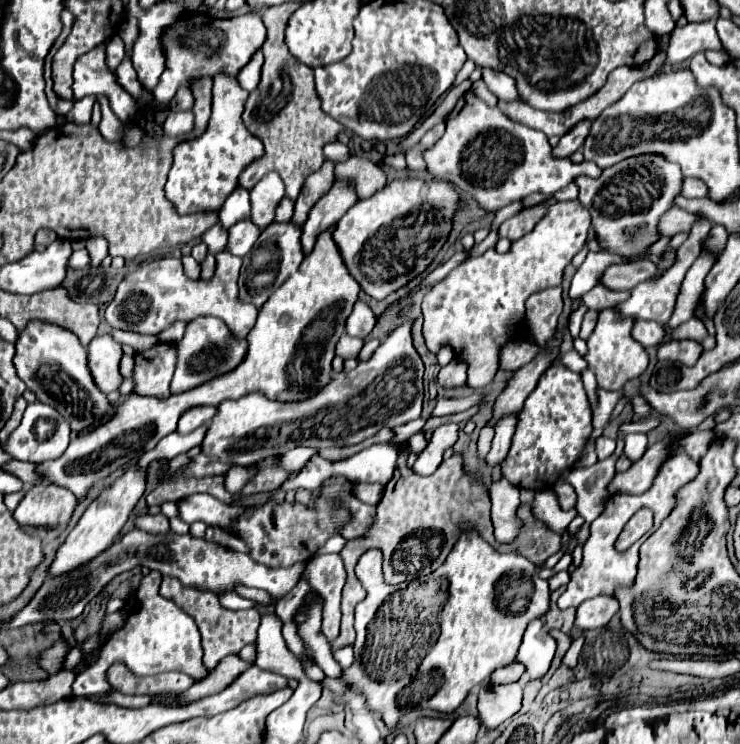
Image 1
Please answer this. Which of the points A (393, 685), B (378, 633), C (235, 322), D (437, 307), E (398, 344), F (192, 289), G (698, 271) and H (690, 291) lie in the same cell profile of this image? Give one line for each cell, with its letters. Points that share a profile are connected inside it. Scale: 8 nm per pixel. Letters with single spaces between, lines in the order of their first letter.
A B
C F
D
E
G H

